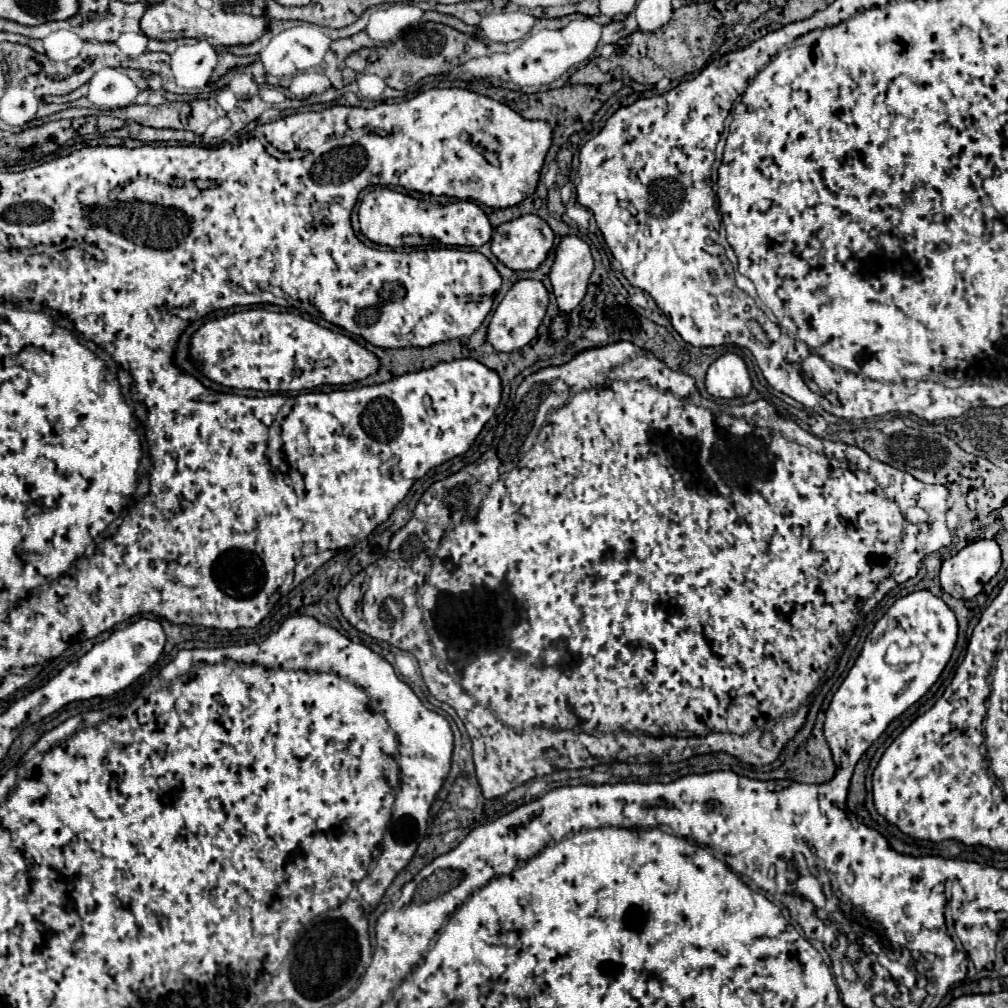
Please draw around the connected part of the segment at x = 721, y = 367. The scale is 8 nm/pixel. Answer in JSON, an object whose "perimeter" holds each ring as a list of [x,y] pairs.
{"perimeter":[[[724,354],[706,372],[706,390],[716,398],[744,398],[752,388],[748,368],[736,354]]]}

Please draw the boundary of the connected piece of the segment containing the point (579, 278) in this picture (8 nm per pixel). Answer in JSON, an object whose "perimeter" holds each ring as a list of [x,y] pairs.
{"perimeter":[[[564,236],[556,246],[550,282],[562,312],[574,310],[586,296],[588,280],[594,272],[590,246],[578,236]]]}

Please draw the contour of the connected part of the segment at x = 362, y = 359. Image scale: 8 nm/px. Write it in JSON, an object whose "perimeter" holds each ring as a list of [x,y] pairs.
{"perimeter":[[[244,310],[206,320],[190,336],[190,360],[212,382],[226,388],[294,392],[320,384],[352,384],[378,370],[372,352],[352,338],[330,332],[296,314]]]}

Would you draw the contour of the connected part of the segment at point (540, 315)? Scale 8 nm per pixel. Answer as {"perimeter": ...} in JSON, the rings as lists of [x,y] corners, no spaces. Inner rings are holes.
{"perimeter":[[[518,280],[508,290],[508,294],[504,296],[504,300],[500,302],[500,306],[496,308],[496,312],[492,316],[492,322],[488,326],[490,344],[500,352],[512,352],[512,350],[524,348],[536,336],[538,326],[542,324],[542,320],[546,316],[546,308],[548,308],[546,286],[538,280]]]}

